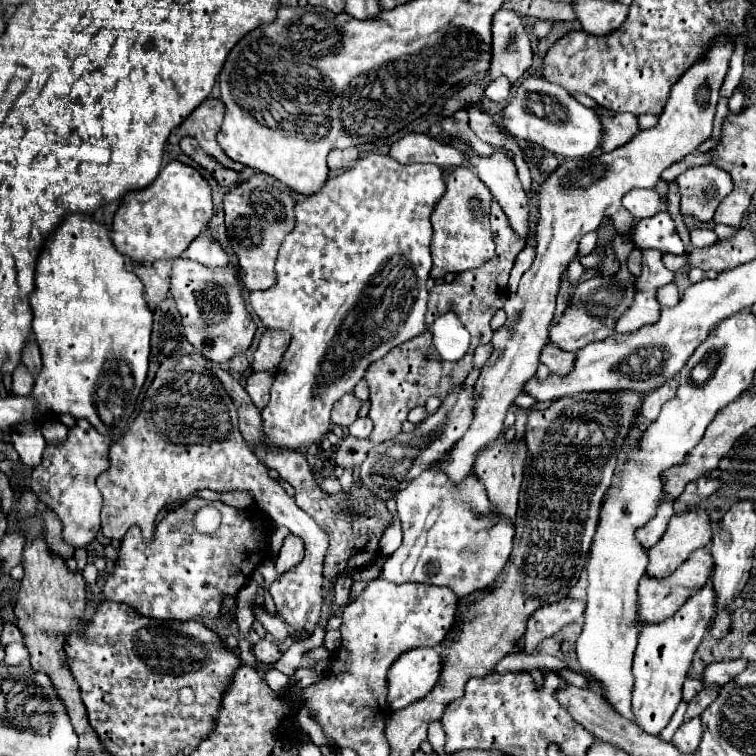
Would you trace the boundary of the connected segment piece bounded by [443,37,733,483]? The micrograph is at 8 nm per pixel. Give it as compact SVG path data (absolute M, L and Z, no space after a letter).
M717 37L715 45L709 49L707 57L701 59L699 63L695 63L671 89L671 97L665 105L663 115L659 117L657 125L645 131L639 131L629 143L617 147L611 153L601 153L601 155L589 155L583 159L569 159L563 165L559 165L555 169L555 173L539 187L539 223L537 223L537 257L533 261L533 267L521 277L519 283L519 291L507 297L505 303L505 311L507 311L507 323L497 329L493 333L493 355L489 357L489 361L483 365L483 371L475 383L475 389L481 393L477 403L475 403L475 419L471 423L471 427L467 429L467 433L461 437L461 441L449 451L449 459L443 463L443 471L449 475L451 481L461 483L469 469L475 463L477 453L497 441L503 433L503 419L505 413L509 409L509 405L513 403L513 399L523 391L521 387L535 375L537 365L539 365L539 353L541 349L547 345L549 341L549 323L553 319L555 313L555 297L557 297L557 289L559 289L559 281L561 281L561 273L565 271L565 267L571 263L571 259L577 255L577 245L579 239L589 233L595 231L601 223L601 219L607 215L613 219L615 231L617 235L627 235L631 231L631 225L635 221L634 217L629 213L623 205L621 199L625 193L629 193L635 187L655 187L655 183L659 181L661 173L671 167L673 163L685 159L689 153L693 153L703 141L707 141L711 137L711 129L713 129L713 115L715 115L715 107L717 107L717 97L719 97L719 87L723 83L723 77L729 69L729 59L733 55L733 43L729 37Z

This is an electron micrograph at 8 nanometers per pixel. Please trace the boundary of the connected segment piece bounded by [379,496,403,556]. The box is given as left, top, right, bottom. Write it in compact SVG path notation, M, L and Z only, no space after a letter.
M392 496L387 500L387 507L392 514L392 522L385 530L383 537L380 539L379 550L384 555L389 556L400 547L403 533L397 513L395 496Z

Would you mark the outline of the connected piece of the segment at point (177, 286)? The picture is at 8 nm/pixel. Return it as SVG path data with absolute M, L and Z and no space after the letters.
M179 257L171 269L171 295L181 313L187 341L209 361L225 363L235 353L245 353L255 335L255 321L247 311L243 289L239 285L235 265L229 263L221 271L213 271L201 263Z

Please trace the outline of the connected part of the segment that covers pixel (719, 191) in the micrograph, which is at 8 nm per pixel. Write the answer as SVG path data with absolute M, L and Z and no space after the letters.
M717 165L691 167L677 177L681 193L681 213L697 221L711 221L715 209L733 189L731 175Z

